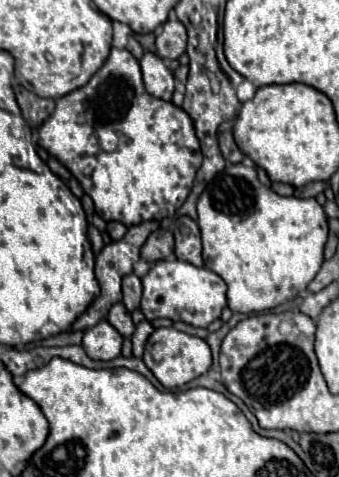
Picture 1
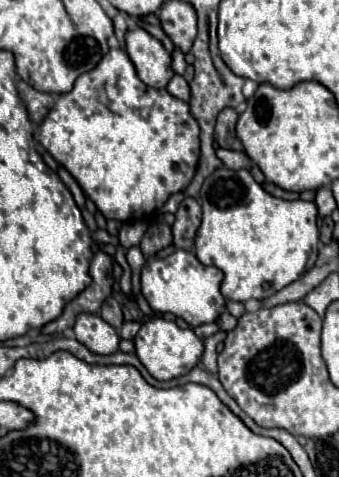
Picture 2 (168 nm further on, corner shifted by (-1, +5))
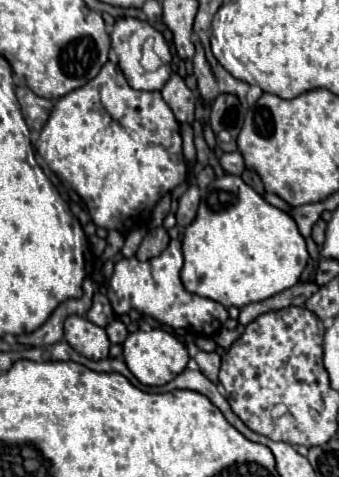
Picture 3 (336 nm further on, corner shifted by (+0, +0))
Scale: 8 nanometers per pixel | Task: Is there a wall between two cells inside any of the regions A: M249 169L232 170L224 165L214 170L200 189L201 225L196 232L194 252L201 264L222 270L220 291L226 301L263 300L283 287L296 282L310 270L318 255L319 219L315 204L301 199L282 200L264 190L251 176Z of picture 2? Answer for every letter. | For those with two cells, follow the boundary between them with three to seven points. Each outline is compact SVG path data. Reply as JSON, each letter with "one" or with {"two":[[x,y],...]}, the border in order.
{"A":"one"}

